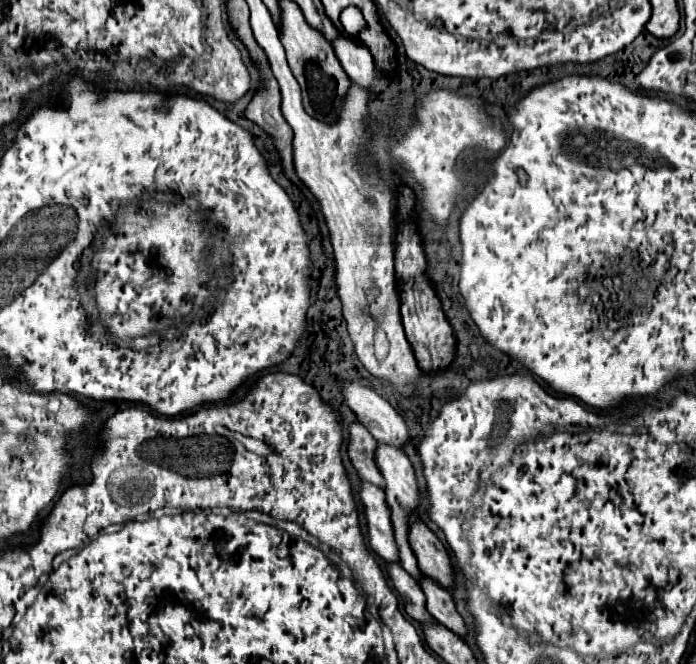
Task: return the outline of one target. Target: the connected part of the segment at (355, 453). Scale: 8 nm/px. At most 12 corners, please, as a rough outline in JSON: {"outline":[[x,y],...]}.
{"outline":[[355,422],[349,458],[359,476],[379,488],[385,480],[375,464],[377,440]]}

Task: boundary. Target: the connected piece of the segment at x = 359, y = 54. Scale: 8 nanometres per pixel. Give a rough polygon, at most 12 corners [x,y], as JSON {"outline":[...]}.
{"outline":[[339,36],[335,54],[357,86],[369,92],[375,74],[367,46]]}

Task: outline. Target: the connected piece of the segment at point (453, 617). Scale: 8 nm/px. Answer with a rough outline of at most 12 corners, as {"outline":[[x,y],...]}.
{"outline":[[427,576],[421,588],[429,614],[465,638],[467,626],[451,594]]}

